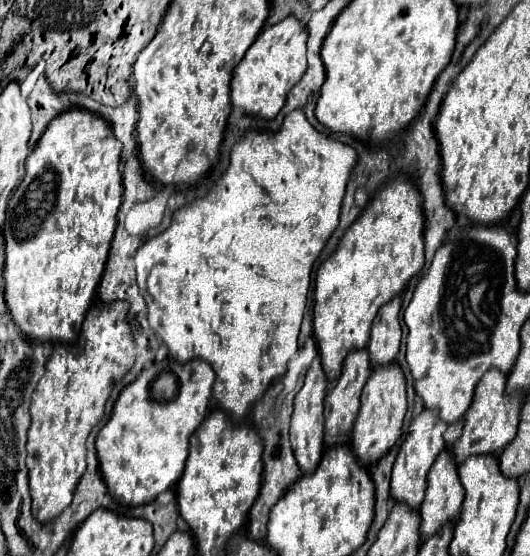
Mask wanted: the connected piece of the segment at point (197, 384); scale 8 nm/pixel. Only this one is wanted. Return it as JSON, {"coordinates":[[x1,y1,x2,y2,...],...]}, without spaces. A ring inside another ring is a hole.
{"coordinates":[[194,359,186,365,174,363,174,367,168,361,152,363,152,365,144,367,142,373,128,387,122,389,122,393,118,395,118,399,114,403,108,423,102,427,102,431,96,437,96,451,98,451,102,477,106,479,110,493,122,505,130,505,130,507,146,505,146,503,154,501,162,491,166,491,178,483,178,479,184,471,190,435,200,427,200,423,208,411,212,383,214,383,212,367,202,359],[170,371,174,371,172,387,162,383,162,375,166,377,166,375,170,375]]}

